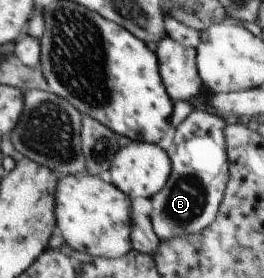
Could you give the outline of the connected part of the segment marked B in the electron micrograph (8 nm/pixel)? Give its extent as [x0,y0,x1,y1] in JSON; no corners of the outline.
[149,108,229,243]

